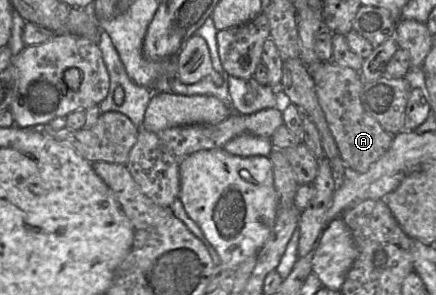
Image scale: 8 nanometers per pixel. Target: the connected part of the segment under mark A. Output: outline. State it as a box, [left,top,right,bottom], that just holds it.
[310,61,393,173]

